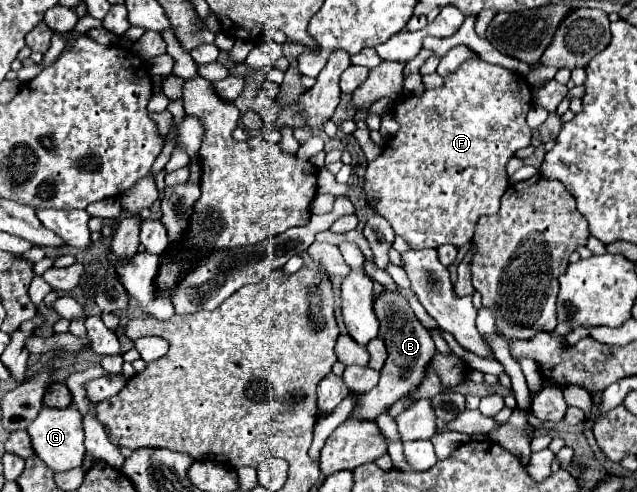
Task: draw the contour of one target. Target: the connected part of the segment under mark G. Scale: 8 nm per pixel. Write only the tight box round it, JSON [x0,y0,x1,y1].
[27,407,85,471]

